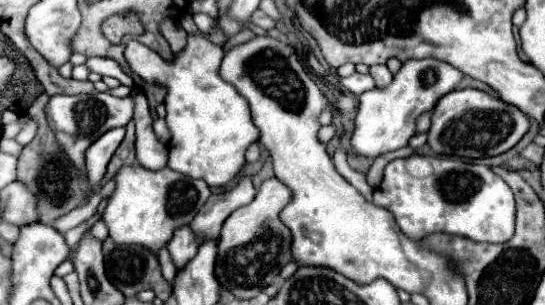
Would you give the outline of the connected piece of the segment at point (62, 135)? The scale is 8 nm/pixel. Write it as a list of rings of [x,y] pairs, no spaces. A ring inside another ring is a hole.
[[[90,93],[90,95],[54,95],[46,107],[46,115],[52,119],[50,123],[54,125],[56,131],[56,141],[66,153],[68,161],[86,175],[86,165],[84,165],[84,155],[86,149],[106,131],[114,127],[124,127],[134,113],[134,99],[118,99],[112,97],[110,93]]]

